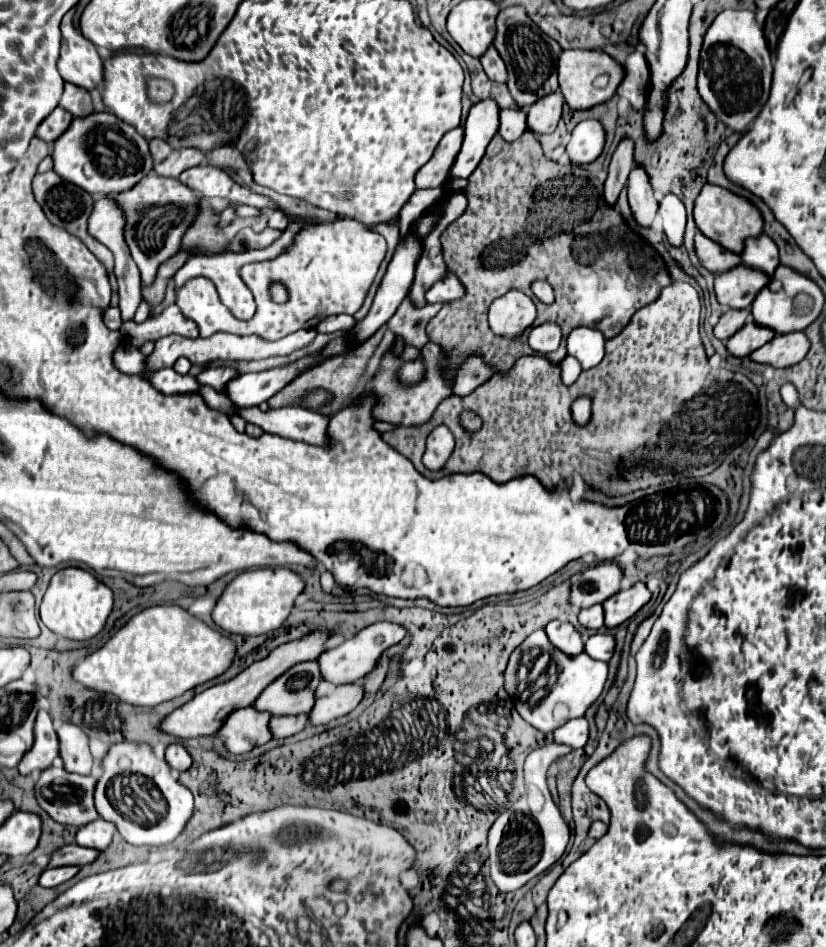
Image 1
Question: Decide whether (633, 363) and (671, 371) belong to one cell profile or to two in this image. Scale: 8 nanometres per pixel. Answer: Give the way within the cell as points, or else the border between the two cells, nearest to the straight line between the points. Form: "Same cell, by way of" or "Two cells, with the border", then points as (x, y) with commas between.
Same cell, by way of (652, 366)

